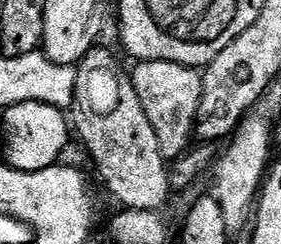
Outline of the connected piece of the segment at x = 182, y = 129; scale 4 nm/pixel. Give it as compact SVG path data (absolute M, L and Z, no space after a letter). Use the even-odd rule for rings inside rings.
M142 59L136 66L131 71L133 88L139 93L139 105L143 105L155 137L159 137L159 149L167 161L179 159L190 150L195 139L199 101L203 97L202 72L196 67L150 59Z

